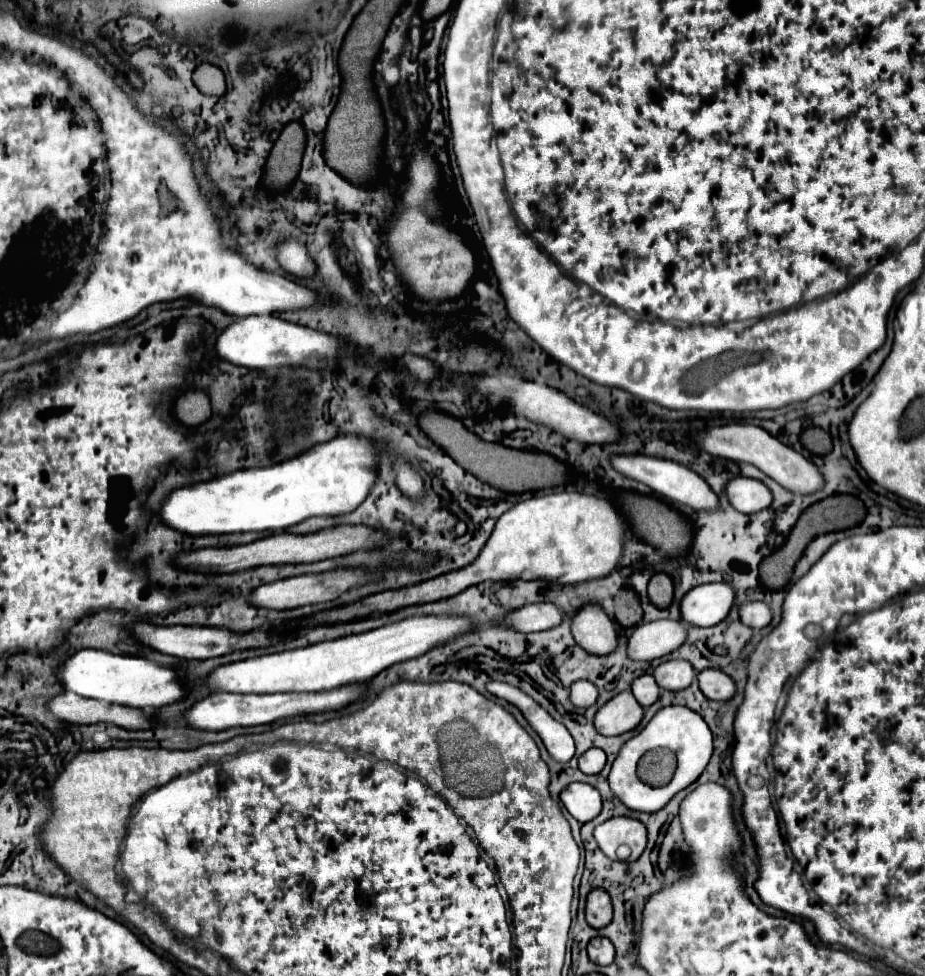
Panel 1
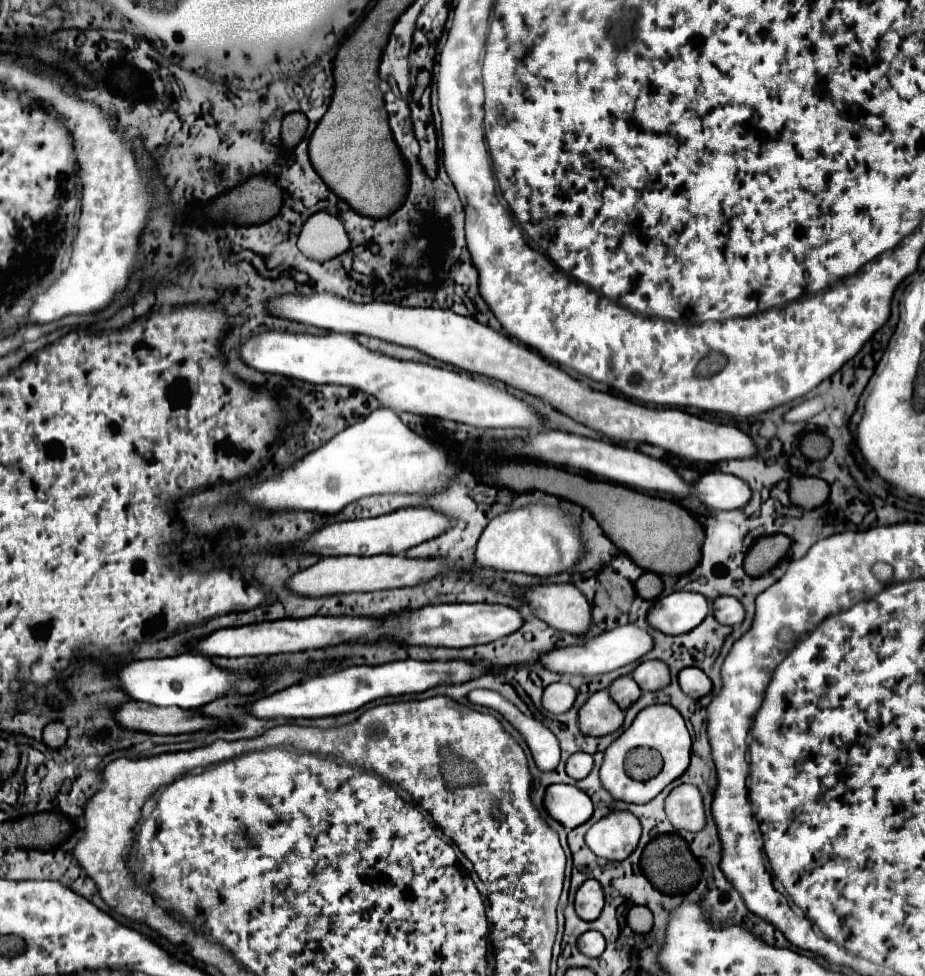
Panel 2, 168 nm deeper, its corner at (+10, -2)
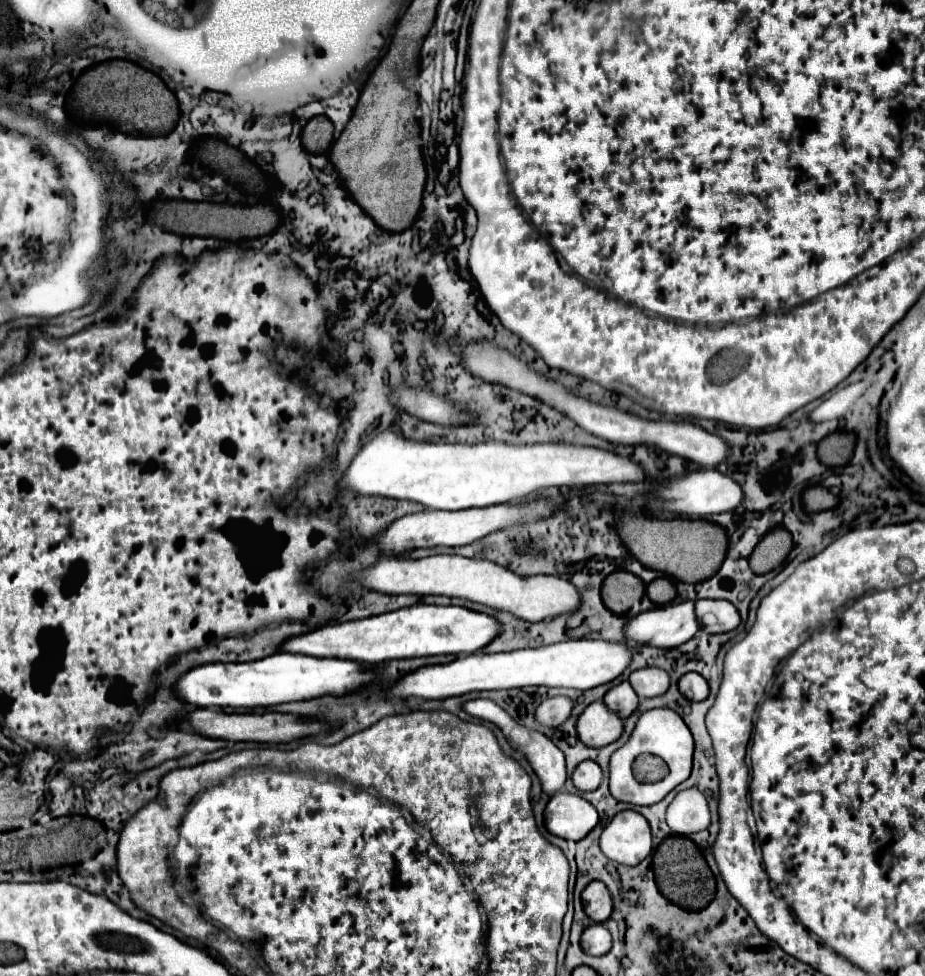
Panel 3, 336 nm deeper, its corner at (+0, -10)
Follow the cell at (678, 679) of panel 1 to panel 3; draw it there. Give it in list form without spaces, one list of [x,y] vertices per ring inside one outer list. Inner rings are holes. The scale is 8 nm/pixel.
[[[641,668],[631,672],[631,686],[639,698],[655,698],[669,690],[669,674],[661,668]]]

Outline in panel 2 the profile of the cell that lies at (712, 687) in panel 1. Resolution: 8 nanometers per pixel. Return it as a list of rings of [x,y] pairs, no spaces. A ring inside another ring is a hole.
[[[685,668],[679,672],[679,686],[691,698],[701,698],[711,692],[711,680],[699,668]]]

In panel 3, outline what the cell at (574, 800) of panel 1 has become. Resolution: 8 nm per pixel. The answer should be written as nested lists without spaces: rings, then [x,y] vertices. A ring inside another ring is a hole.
[[[557,792],[545,808],[545,826],[551,834],[565,840],[585,838],[599,822],[599,814],[591,802],[579,794]]]

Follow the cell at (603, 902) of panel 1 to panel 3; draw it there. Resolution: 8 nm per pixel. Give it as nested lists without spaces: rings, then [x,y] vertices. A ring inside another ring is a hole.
[[[591,882],[583,890],[583,908],[593,922],[605,922],[613,912],[613,900],[603,882]]]

